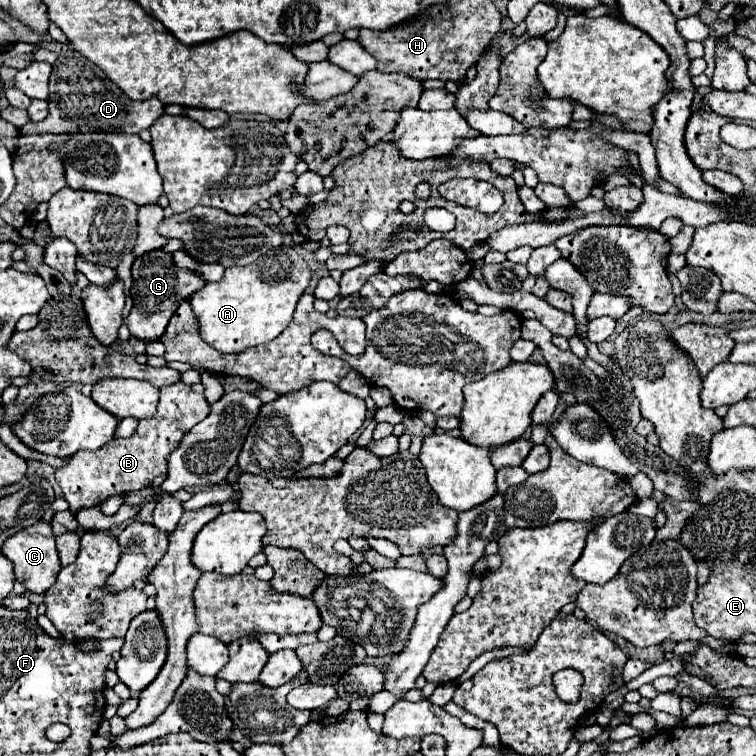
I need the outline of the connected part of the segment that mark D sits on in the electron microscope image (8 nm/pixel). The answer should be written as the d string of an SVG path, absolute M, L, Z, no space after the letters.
M73 49L61 53L57 57L57 61L53 63L47 101L49 101L49 113L65 113L65 117L59 117L59 121L55 121L55 115L47 115L39 123L27 123L23 129L19 129L21 137L69 135L69 133L77 133L77 131L85 131L85 133L95 133L95 131L141 133L143 129L149 129L165 113L165 105L157 97L147 99L147 101L129 99L117 85L113 85L105 77L105 73L95 63L91 63L89 59L85 59L81 53L77 53Z

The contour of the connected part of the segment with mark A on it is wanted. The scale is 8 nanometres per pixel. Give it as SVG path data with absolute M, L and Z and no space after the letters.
M281 247L279 251L269 251L267 255L259 257L259 261L255 261L247 267L225 269L225 275L221 281L205 283L203 289L193 293L189 299L193 313L199 321L201 339L221 353L241 353L249 347L257 347L257 345L265 345L265 343L273 341L289 325L295 305L297 305L299 297L303 295L303 291L307 289L309 281L311 281L311 271L309 271L307 263L303 261L303 257L297 251L293 251L289 247L285 247L285 249Z

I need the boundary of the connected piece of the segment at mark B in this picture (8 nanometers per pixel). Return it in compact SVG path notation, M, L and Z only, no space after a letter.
M185 383L161 387L157 417L141 421L129 439L111 439L97 451L77 451L71 461L55 473L71 513L101 505L111 495L127 495L145 489L157 475L167 473L167 457L177 449L185 433L209 415L209 409L211 405L205 395L193 393Z

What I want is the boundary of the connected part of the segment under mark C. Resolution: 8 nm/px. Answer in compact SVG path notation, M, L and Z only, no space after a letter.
M37 521L37 525L31 525L29 529L9 537L3 545L3 555L13 563L15 579L23 583L31 593L45 593L57 579L57 573L61 569L59 553L55 549L55 535L51 531L51 525L45 521Z

